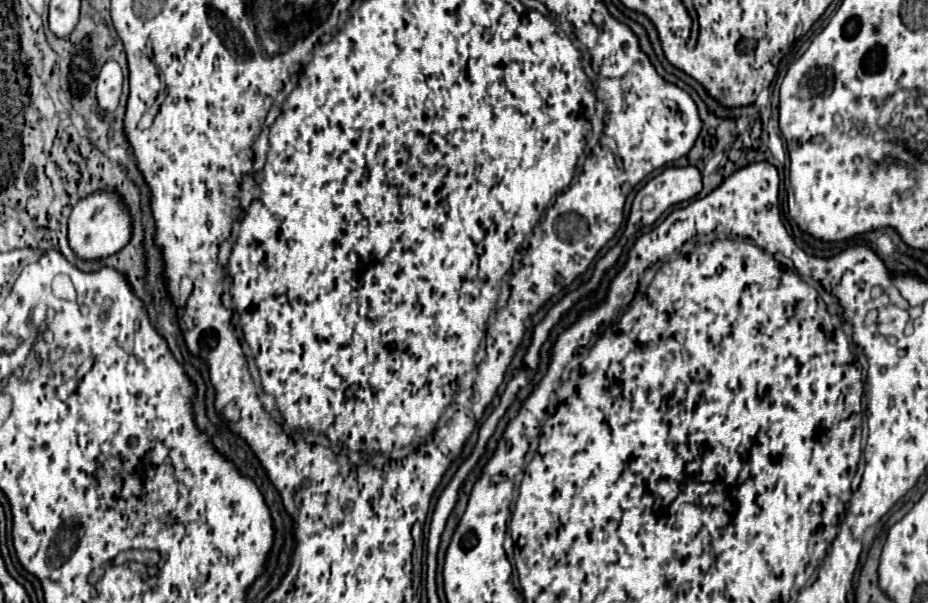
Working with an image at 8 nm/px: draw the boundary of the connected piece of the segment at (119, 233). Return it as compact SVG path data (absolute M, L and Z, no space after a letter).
M96 190L90 196L78 200L68 220L70 248L84 260L106 258L122 250L132 238L132 216L122 196L114 190Z

